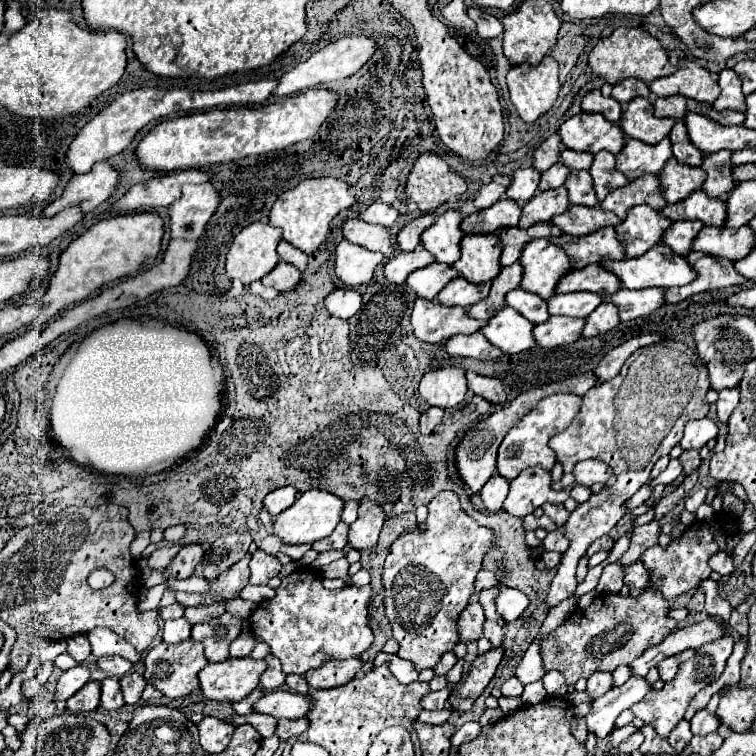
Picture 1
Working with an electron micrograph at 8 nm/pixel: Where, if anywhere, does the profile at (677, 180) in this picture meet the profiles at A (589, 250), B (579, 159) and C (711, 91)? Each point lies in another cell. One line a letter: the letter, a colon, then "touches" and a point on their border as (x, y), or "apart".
A: apart
B: apart
C: apart

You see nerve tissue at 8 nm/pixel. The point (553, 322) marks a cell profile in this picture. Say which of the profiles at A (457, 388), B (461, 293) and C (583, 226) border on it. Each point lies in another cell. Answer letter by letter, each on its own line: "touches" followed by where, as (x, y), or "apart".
A: apart
B: apart
C: apart

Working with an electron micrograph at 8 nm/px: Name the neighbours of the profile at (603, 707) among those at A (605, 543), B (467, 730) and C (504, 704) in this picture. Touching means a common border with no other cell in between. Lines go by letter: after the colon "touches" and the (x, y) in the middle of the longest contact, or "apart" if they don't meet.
A: apart
B: apart
C: apart

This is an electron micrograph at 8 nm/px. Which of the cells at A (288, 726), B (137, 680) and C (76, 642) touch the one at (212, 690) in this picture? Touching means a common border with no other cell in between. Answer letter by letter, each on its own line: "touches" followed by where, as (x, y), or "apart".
A: apart
B: apart
C: apart

